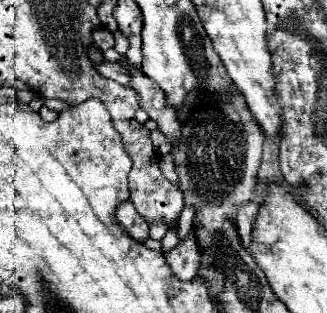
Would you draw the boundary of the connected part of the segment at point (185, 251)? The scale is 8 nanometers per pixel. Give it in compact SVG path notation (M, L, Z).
M192 231L182 243L166 253L166 259L180 281L190 281L196 277L200 269L200 247L196 245L196 237L192 237Z

